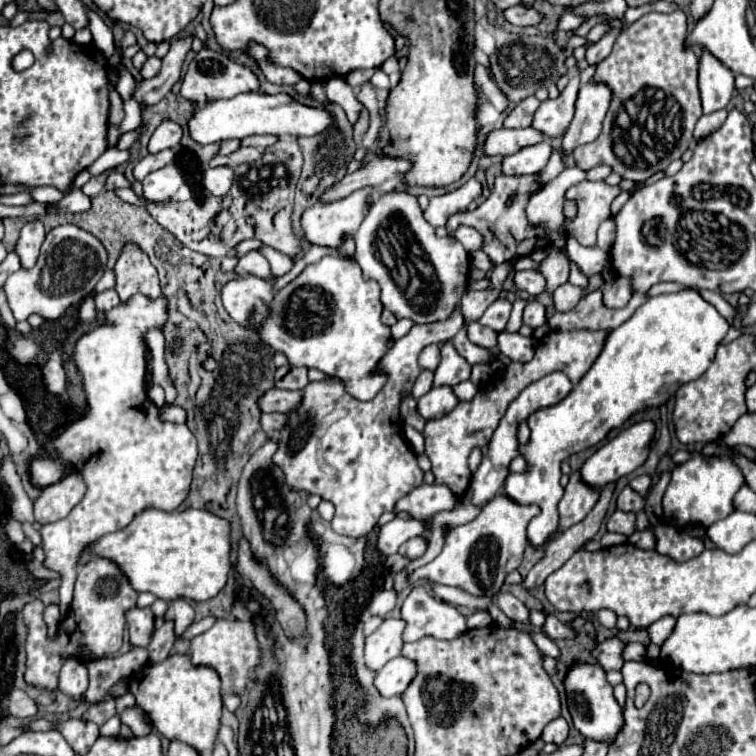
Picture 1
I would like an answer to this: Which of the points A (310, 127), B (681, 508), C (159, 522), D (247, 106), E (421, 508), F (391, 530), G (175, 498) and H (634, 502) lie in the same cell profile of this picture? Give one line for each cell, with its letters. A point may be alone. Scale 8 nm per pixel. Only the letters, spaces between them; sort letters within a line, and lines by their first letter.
A D
B
C
E
F
G
H

